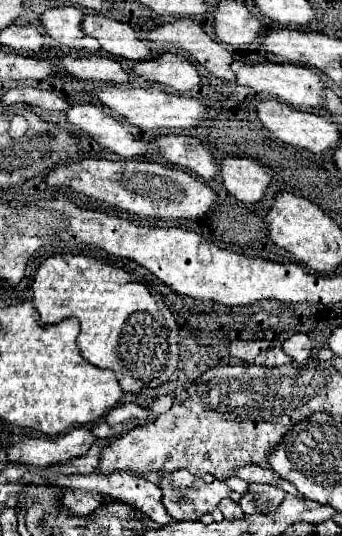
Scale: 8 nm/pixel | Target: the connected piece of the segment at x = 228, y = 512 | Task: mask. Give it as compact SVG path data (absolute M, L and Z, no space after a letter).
M225 497L221 503L219 503L219 509L221 513L225 515L225 519L235 519L235 517L243 517L243 511L239 507L237 501L233 501L231 497Z

